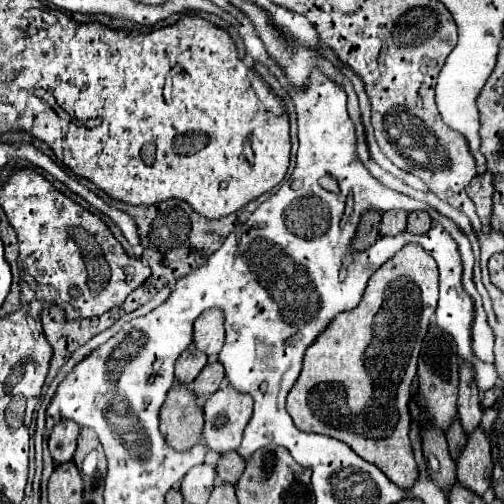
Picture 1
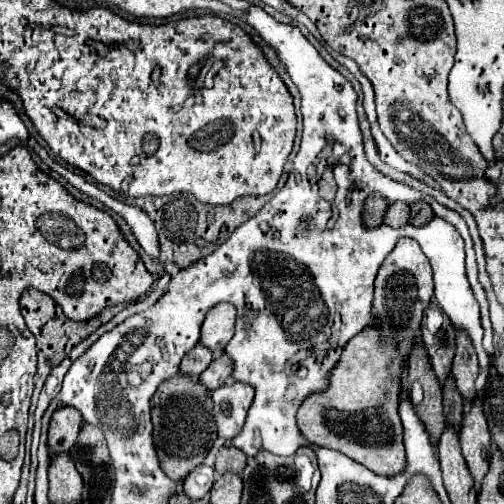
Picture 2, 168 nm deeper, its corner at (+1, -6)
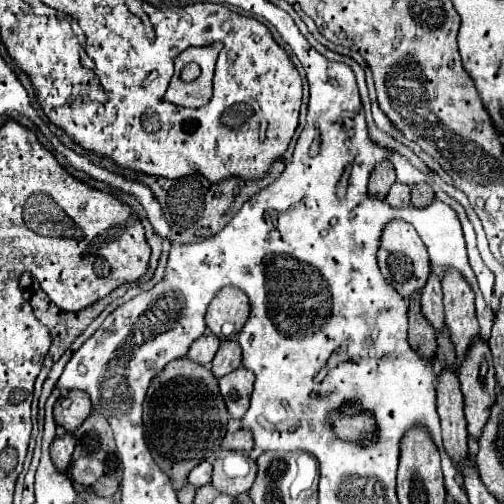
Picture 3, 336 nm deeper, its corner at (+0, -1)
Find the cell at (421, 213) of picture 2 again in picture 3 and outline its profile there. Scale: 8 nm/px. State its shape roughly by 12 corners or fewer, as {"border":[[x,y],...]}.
{"border":[[427,182],[411,186],[411,204],[429,206],[433,188]]}

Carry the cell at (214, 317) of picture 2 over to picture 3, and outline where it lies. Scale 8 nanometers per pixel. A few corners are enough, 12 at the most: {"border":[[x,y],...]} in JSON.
{"border":[[225,286],[211,300],[205,322],[221,336],[233,322],[241,330],[249,314],[247,294]]}

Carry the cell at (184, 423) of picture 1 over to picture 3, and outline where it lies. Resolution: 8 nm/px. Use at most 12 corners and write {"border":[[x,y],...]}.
{"border":[[177,358],[151,380],[145,442],[187,484],[229,414],[209,368]]}

